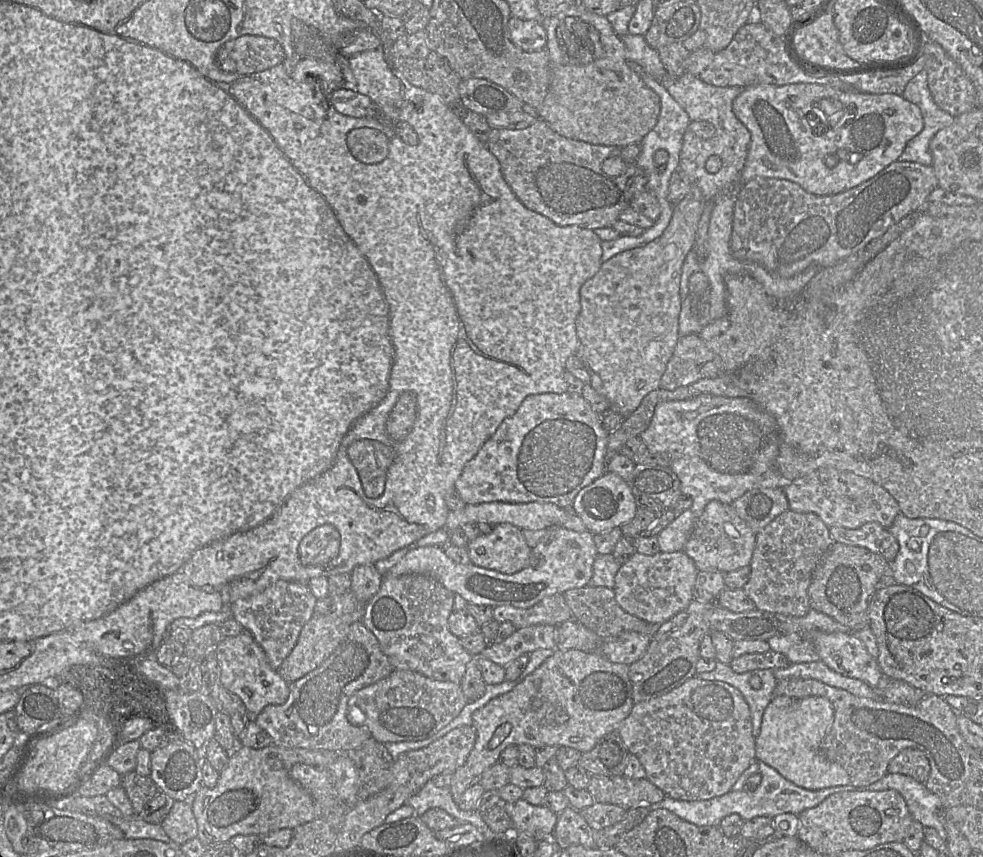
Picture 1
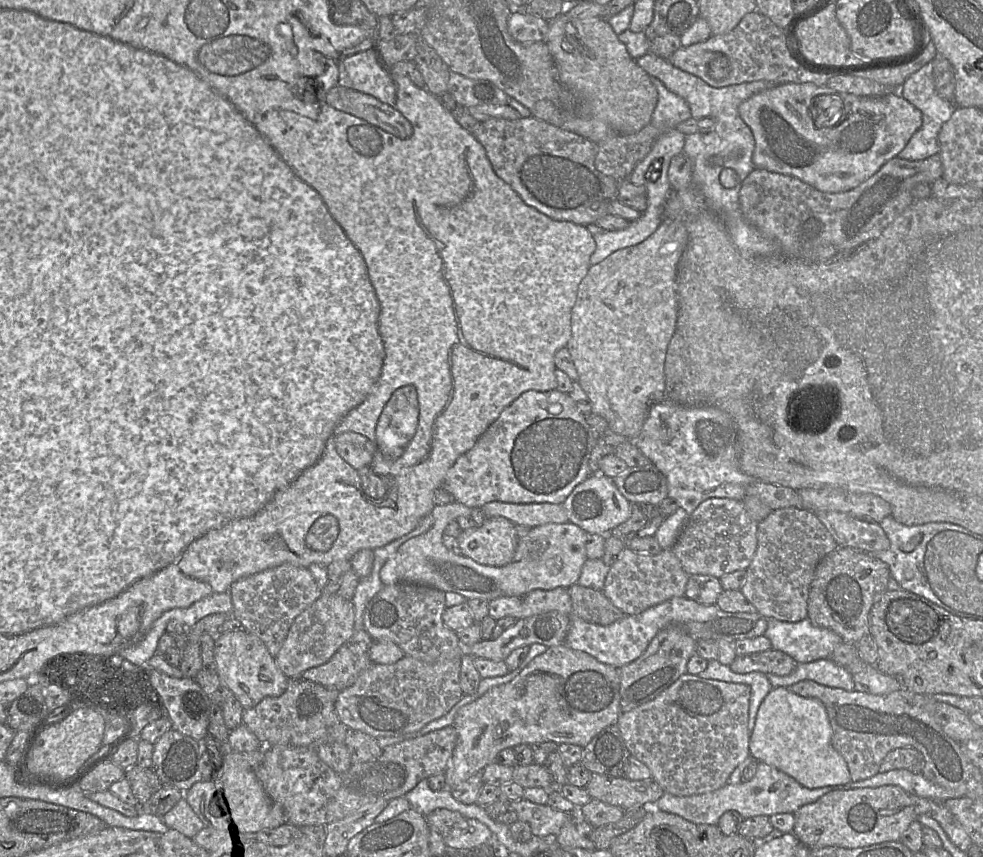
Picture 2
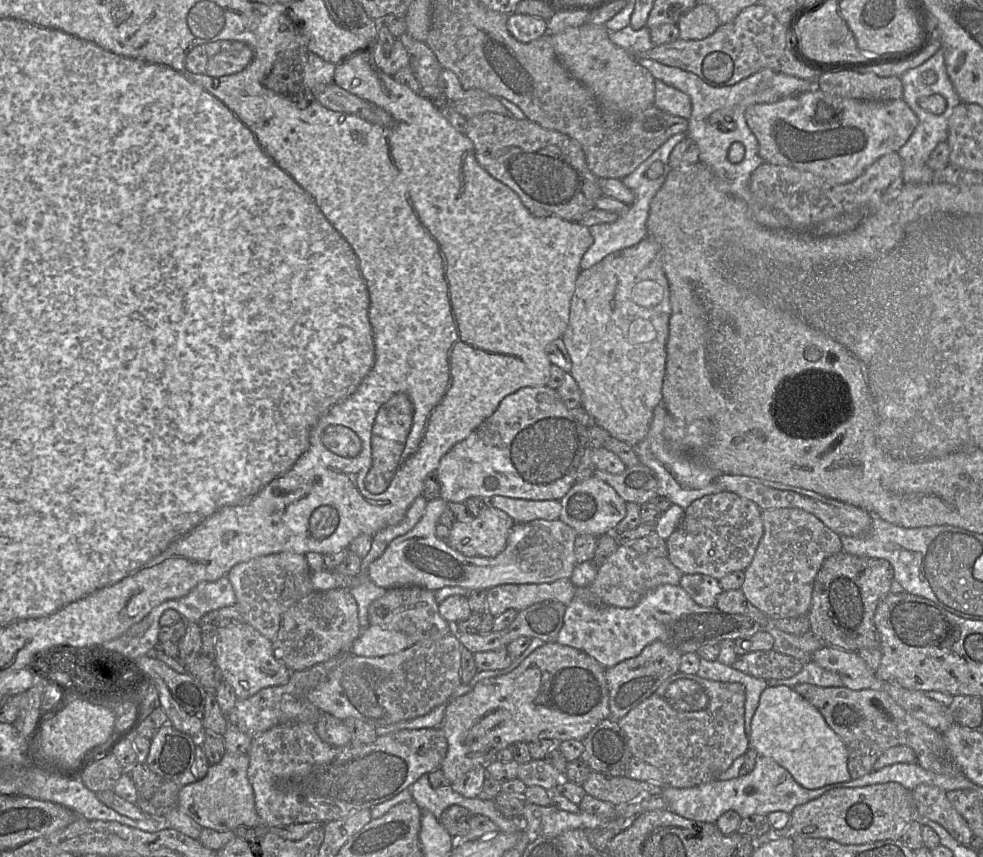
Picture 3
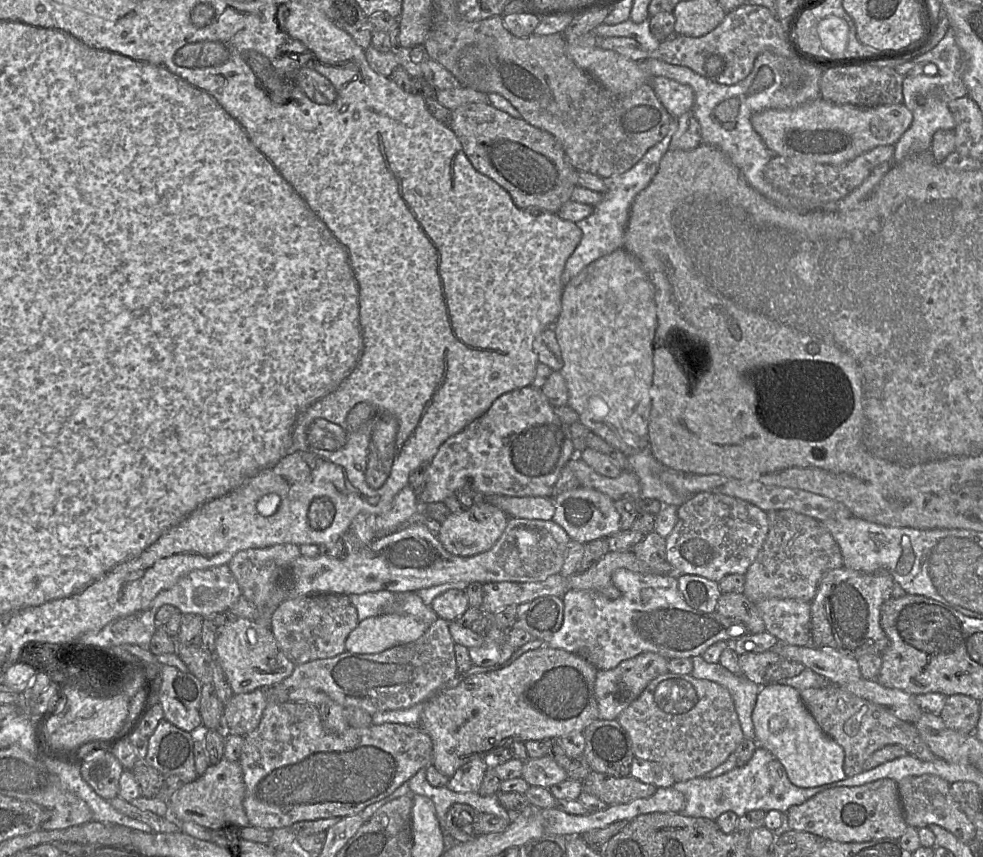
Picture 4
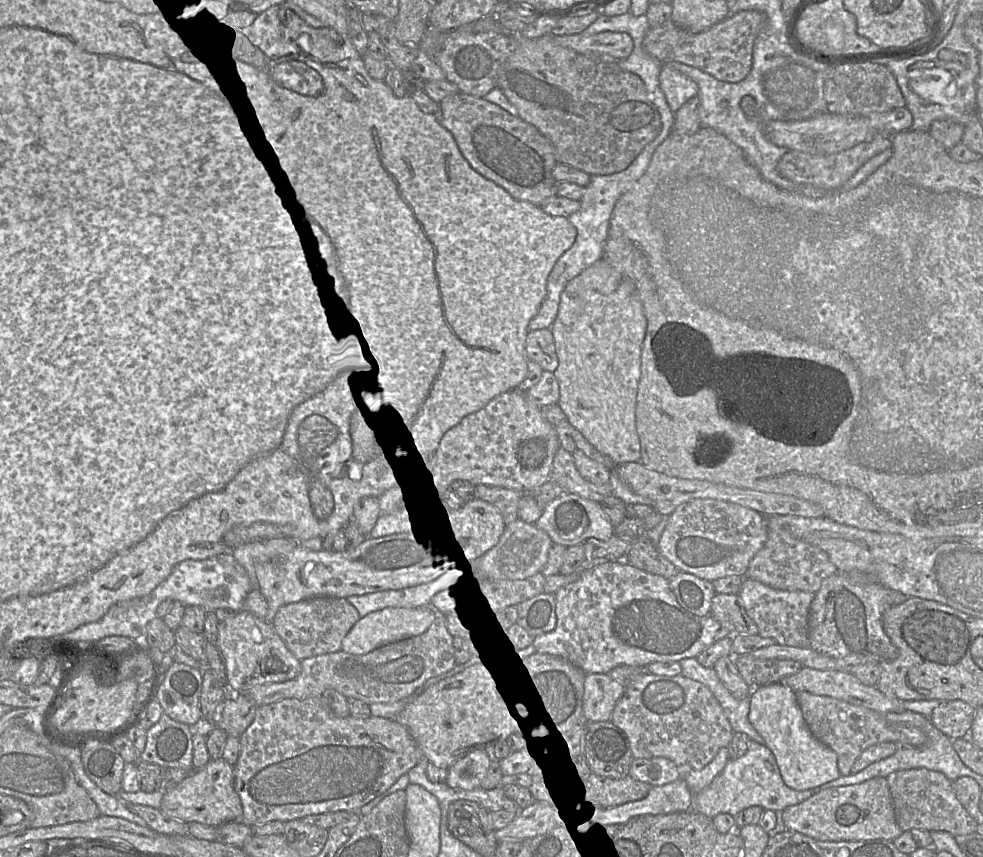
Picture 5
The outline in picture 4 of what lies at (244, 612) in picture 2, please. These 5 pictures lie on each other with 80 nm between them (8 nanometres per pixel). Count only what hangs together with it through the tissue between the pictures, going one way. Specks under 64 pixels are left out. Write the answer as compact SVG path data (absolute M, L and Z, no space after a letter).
M287 543L241 550L231 558L228 565L240 586L242 595L259 611L259 618L254 621L270 627L273 613L287 599L287 589L282 579L292 562L299 556L301 556L299 546Z

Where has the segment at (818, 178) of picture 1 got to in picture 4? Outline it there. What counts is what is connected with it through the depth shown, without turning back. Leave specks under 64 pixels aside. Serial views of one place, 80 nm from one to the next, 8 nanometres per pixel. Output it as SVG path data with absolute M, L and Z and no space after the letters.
M822 97L793 109L767 109L751 117L753 129L775 156L796 157L818 164L842 165L881 145L895 145L913 121L912 112L902 104L871 107L835 104Z

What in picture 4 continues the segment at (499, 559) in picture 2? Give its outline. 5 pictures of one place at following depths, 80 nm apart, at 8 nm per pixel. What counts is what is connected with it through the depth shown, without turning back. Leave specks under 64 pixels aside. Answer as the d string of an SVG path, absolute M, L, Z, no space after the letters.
M485 501L465 509L461 513L450 513L441 523L437 538L443 547L453 555L474 556L493 547L504 532L509 518L502 510Z

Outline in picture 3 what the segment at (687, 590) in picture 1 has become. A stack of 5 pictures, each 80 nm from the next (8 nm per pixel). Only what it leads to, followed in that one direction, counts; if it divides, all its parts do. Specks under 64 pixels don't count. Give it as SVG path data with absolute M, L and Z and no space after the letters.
M619 546L617 550L613 552L613 554L608 558L608 560L603 563L601 566L598 567L597 574L595 577L595 580L593 583L589 586L589 589L596 594L605 604L611 605L618 608L632 608L648 593L655 590L657 587L665 584L670 585L679 585L680 579L682 575L688 575L688 574L682 574L668 559L668 557L655 557L655 556L649 556L645 554L638 553L631 549L628 546Z

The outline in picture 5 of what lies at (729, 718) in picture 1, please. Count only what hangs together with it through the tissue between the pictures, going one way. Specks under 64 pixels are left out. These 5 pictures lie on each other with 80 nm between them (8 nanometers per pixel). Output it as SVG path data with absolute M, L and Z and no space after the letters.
M647 672L635 676L617 701L610 721L627 735L634 758L668 758L675 763L680 776L704 768L721 749L728 747L734 736L734 730L711 690L683 675L661 676Z

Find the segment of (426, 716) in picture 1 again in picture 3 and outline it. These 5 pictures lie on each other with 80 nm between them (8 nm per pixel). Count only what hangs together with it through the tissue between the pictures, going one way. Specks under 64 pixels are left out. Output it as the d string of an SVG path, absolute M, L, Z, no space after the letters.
M449 633L438 639L416 642L405 650L383 657L351 655L331 672L325 682L311 690L307 698L322 712L329 713L342 721L355 718L375 728L412 720L446 705L454 698L455 691L461 685L461 650L462 646L455 633Z

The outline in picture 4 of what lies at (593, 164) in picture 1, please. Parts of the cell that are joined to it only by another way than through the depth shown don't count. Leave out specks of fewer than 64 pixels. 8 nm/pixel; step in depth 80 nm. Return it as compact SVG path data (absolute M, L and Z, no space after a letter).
M469 103L451 111L449 127L459 139L473 167L504 188L518 208L556 214L564 203L571 200L571 194L578 186L577 169L550 133L530 125L522 118L513 118L491 104L483 103Z

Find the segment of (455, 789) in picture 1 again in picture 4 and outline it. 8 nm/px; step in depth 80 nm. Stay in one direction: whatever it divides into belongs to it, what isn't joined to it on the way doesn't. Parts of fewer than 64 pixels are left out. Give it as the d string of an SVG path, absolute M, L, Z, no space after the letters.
M545 645L522 654L510 665L502 669L460 677L460 681L455 687L442 689L424 702L424 709L418 727L425 731L431 738L433 745L432 765L441 774L451 778L461 766L476 757L488 757L491 760L491 753L497 747L506 746L508 748L513 742L525 743L530 740L541 740L545 738L557 740L572 732L583 733L584 729L598 718L598 703L594 691L597 671L595 666L582 657L562 649L555 649Z

